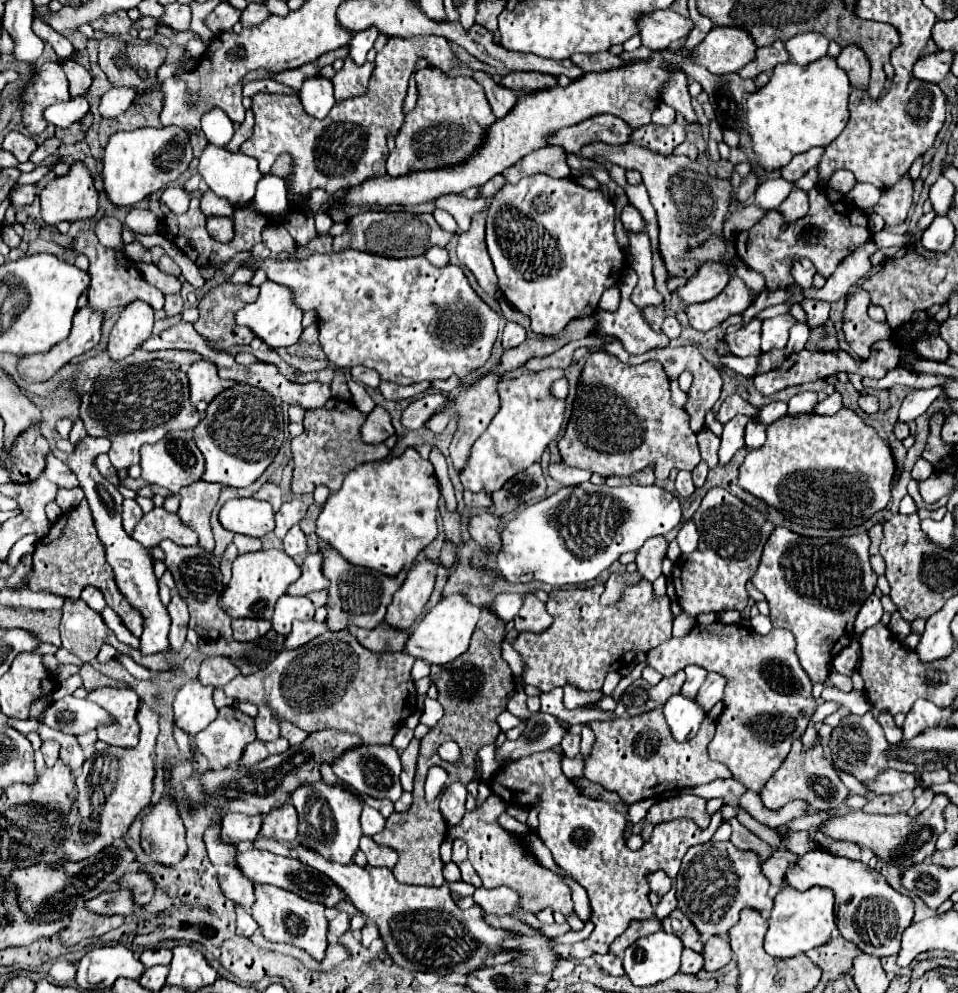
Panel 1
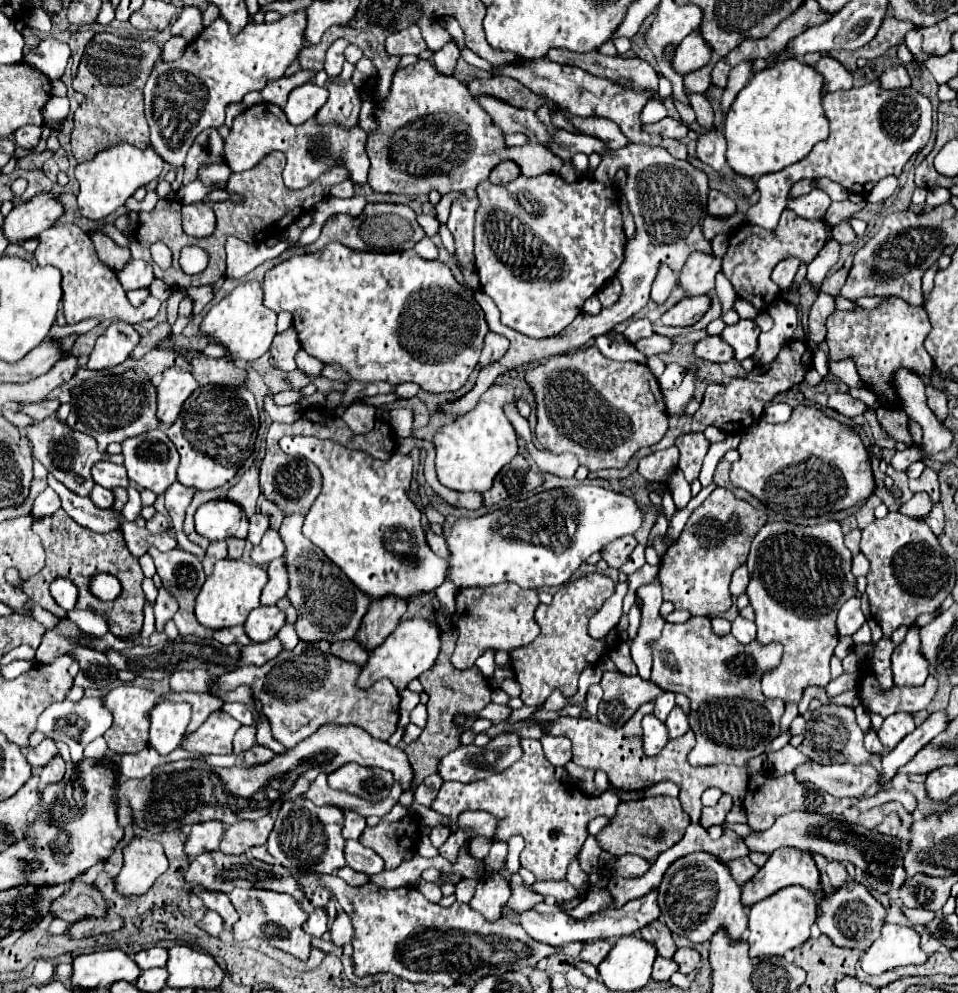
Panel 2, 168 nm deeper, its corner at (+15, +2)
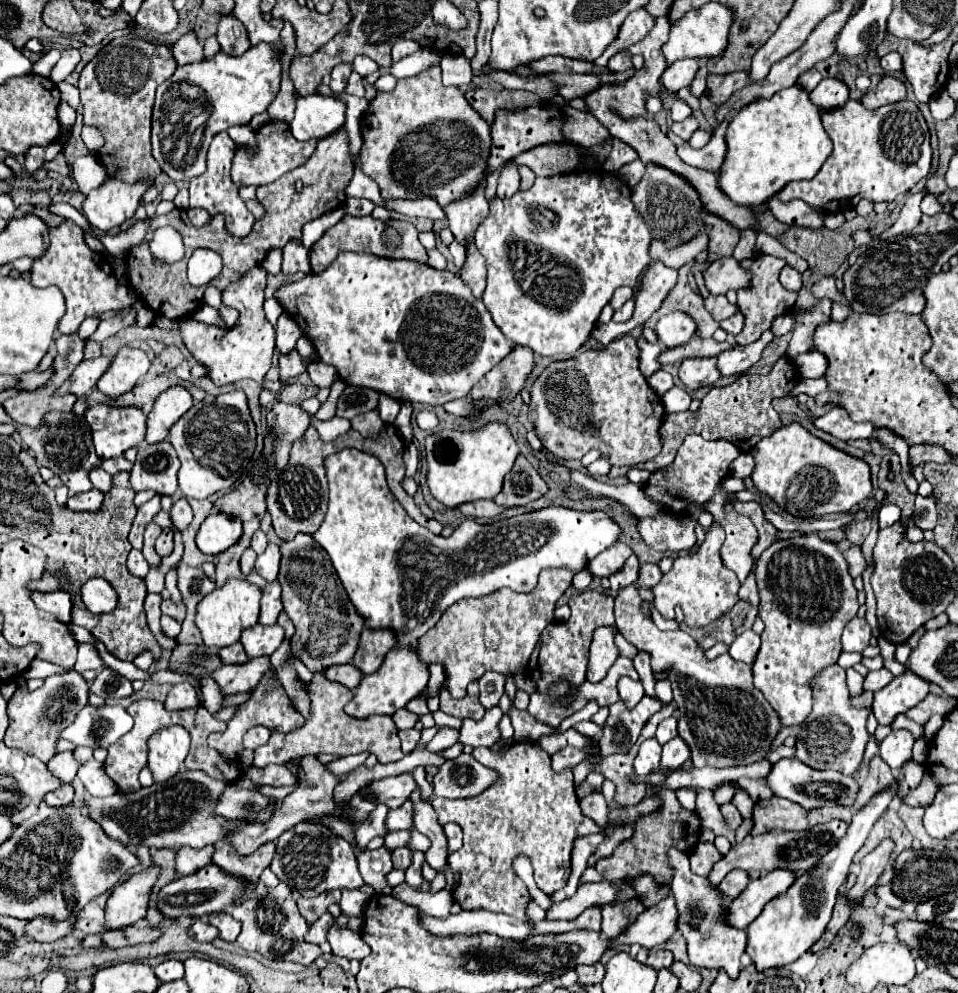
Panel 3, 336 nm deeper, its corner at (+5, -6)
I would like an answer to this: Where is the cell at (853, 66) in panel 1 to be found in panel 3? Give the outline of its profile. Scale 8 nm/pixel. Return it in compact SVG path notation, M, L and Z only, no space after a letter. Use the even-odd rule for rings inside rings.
M823 79L813 91L811 91L811 103L817 105L819 109L831 111L831 109L839 109L847 103L849 99L849 89L847 85L843 85L843 81L839 79Z

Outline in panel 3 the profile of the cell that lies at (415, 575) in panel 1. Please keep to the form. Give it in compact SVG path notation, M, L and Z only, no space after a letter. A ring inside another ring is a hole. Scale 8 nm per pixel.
M363 629L357 653L353 657L353 665L363 675L371 675L381 667L385 655L393 647L395 647L395 637L391 637L391 633L387 633L383 629L377 629L377 631Z

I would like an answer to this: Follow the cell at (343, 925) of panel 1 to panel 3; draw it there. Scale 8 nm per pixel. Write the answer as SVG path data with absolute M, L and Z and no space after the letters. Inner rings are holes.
M331 913L321 915L321 917L311 925L309 933L305 935L305 941L307 941L307 943L315 943L315 945L325 943L325 941L327 941L327 939L325 939L325 935L327 935L329 927L333 927L333 923L335 923L335 917L333 917Z

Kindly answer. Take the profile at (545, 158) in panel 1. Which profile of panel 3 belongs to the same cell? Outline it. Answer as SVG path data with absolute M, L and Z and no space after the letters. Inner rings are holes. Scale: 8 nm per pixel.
M505 165L499 173L499 181L497 181L497 197L499 199L507 199L511 195L515 195L519 191L519 171L517 165Z

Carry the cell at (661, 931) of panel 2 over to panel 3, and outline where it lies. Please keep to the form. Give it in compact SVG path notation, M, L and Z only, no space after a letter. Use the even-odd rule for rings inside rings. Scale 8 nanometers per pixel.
M641 949L635 957L639 963L651 965L653 969L663 969L671 967L673 963L673 953L671 951L661 951L661 949Z

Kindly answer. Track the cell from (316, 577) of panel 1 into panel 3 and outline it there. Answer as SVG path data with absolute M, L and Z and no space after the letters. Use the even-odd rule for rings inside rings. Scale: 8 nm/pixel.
M267 583L263 589L261 597L261 613L259 613L259 623L261 625L273 625L277 621L277 615L283 611L281 605L281 589L279 583Z

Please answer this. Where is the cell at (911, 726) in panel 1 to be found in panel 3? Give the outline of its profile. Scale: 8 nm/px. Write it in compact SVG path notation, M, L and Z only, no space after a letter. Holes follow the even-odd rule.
M893 729L881 743L879 743L879 757L891 767L893 775L899 773L901 765L911 759L913 749L913 735L905 729Z

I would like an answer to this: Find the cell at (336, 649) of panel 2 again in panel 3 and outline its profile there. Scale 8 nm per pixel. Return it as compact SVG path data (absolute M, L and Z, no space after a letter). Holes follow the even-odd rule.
M333 665L331 669L325 669L323 671L323 675L325 675L325 679L329 679L329 681L333 681L333 683L341 683L341 685L345 685L347 689L355 689L355 685L359 685L359 681L361 681L361 673L353 667L353 665Z

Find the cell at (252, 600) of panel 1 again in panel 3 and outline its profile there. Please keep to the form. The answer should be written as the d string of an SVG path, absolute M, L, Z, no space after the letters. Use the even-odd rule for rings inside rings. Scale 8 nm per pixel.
M229 579L223 587L205 595L199 601L195 615L195 625L201 631L203 643L207 647L217 647L217 649L237 643L239 633L247 627L253 627L259 619L259 597L261 597L261 589L251 585L249 581L239 581L239 579Z

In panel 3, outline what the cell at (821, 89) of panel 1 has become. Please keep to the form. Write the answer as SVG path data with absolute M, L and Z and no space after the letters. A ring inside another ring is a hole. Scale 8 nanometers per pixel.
M799 85L775 93L775 97L767 101L753 101L751 105L747 105L747 109L741 109L731 119L731 125L725 131L725 143L727 143L727 153L719 169L719 189L735 205L745 205L745 207L767 203L775 193L779 193L791 181L813 179L817 175L817 169L825 163L825 159L833 151L831 139L827 137L821 125L819 107L811 105L809 93L803 91Z

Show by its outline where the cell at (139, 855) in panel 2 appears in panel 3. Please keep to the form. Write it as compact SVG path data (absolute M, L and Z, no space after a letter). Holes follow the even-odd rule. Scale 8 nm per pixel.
M149 867L111 891L105 905L105 929L123 929L145 917L151 887L157 881L157 875L159 869Z

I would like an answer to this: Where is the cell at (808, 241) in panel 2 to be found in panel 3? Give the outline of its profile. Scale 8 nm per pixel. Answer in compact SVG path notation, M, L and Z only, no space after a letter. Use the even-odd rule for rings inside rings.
M757 255L755 259L743 261L741 265L747 267L747 269L751 269L751 273L753 273L753 285L751 285L751 289L737 291L737 297L739 297L737 307L745 315L745 327L743 327L741 335L735 337L735 343L737 345L749 345L749 343L757 341L761 337L761 333L771 327L771 323L773 323L773 319L777 315L787 313L795 305L798 293L783 289L783 285L779 283L779 269L785 267L783 259L769 257L769 255Z

